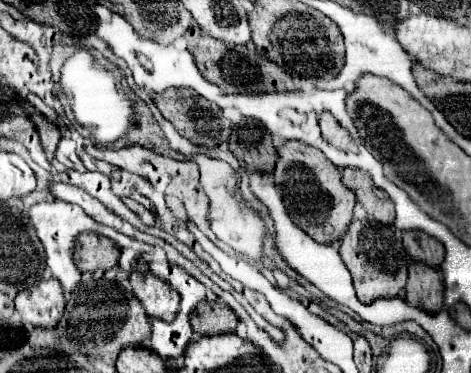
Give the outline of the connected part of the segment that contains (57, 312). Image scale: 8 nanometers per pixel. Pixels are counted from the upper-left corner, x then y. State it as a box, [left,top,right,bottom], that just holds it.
[16,278,64,328]

